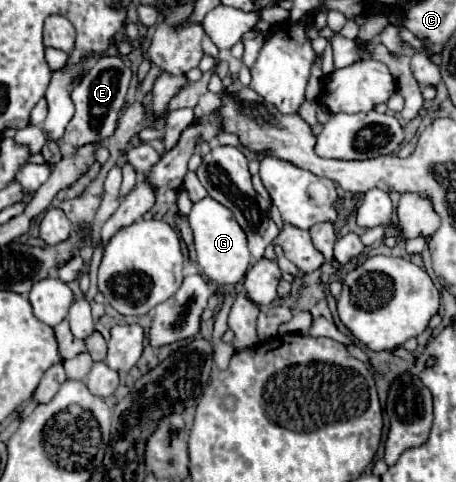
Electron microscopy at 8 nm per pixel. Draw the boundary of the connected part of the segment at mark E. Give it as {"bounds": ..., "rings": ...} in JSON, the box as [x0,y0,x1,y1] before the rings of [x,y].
{"bounds":[61,56,131,148],"rings":[[[115,56],[115,58],[97,60],[97,64],[89,70],[89,74],[83,78],[83,82],[71,90],[75,114],[65,128],[61,142],[65,146],[79,148],[85,144],[109,140],[117,130],[117,122],[121,116],[121,108],[125,104],[125,94],[127,94],[129,82],[131,82],[131,70],[123,64],[121,58]]]}

